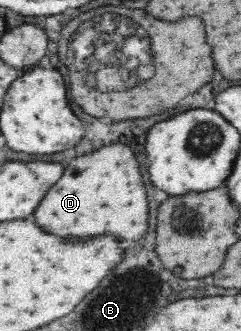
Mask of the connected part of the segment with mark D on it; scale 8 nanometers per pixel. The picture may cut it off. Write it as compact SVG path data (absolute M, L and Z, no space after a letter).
M109 145L71 159L59 181L37 205L33 217L45 233L63 239L89 241L107 233L119 241L141 239L147 233L147 199L137 159L125 145Z

